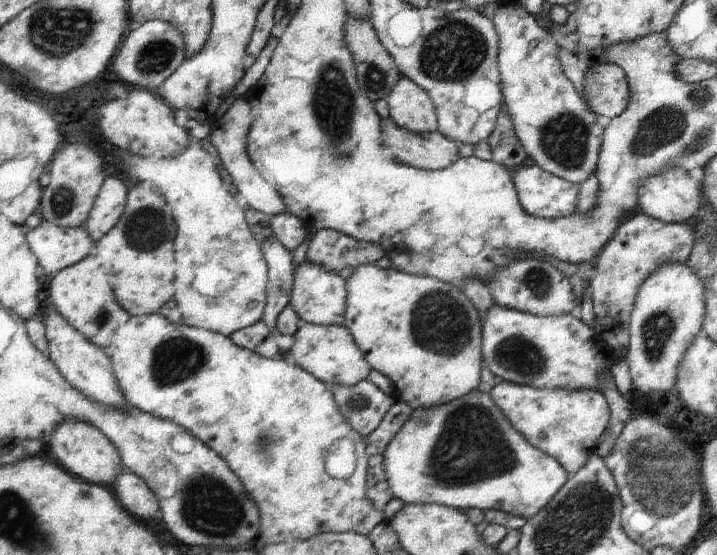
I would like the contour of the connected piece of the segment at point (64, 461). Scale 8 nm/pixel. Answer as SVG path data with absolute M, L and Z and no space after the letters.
M64 418L48 436L46 444L50 444L63 469L96 485L110 486L124 469L114 444L98 428L78 418Z

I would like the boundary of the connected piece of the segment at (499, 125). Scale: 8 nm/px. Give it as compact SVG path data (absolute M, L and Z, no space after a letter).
M501 112L497 117L495 130L486 142L492 151L492 161L514 171L514 167L521 167L528 154L519 142L512 125L510 116Z

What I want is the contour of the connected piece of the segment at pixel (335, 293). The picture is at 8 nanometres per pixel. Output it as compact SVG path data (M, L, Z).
M305 261L295 268L293 286L290 292L289 306L296 312L296 315L312 325L343 325L346 309L346 288L345 281L337 273L325 270L325 266L311 261Z

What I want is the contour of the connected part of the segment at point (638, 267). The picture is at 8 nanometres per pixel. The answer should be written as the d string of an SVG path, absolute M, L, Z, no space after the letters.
M640 213L624 219L597 254L593 261L595 274L589 285L595 312L594 330L613 351L628 348L630 317L638 287L662 264L687 263L694 246L694 232L692 224L668 224Z

